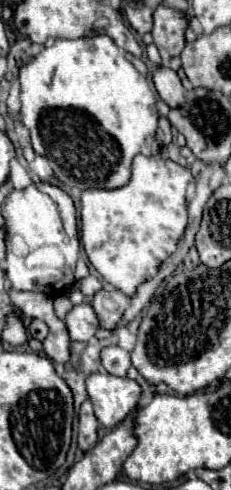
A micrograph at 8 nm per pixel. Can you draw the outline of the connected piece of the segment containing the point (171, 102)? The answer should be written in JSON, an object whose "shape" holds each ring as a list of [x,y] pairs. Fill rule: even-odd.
{"shape":[[[157,67],[153,73],[153,83],[159,97],[169,107],[183,107],[185,103],[185,89],[177,77],[177,73],[169,67]]]}

